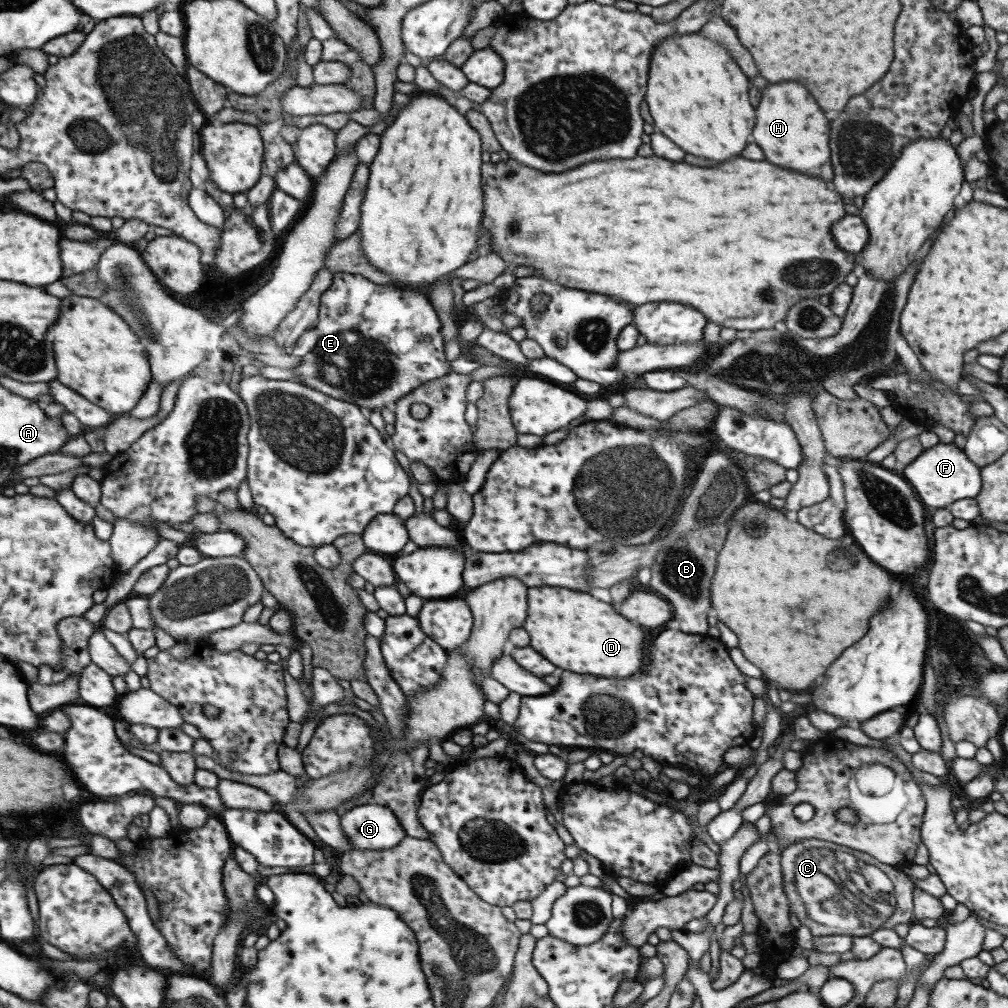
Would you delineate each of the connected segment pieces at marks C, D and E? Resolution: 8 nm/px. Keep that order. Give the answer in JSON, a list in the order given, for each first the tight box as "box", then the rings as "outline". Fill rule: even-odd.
[{"box":[780,839,914,937],"outline":[[[805,839],[799,842],[793,842],[790,845],[787,844],[781,851],[780,855],[780,871],[782,874],[782,889],[788,900],[788,911],[790,914],[794,914],[795,918],[799,920],[799,924],[807,926],[809,928],[811,936],[829,936],[839,935],[845,932],[852,937],[869,936],[876,928],[892,929],[895,924],[907,924],[912,915],[912,890],[914,884],[908,879],[908,876],[903,871],[897,871],[889,864],[883,864],[876,858],[865,854],[859,850],[847,846],[841,846],[817,839]]]},{"box":[521,586,643,678],"outline":[[[557,586],[527,590],[527,618],[521,626],[529,634],[529,646],[553,666],[603,678],[625,678],[635,674],[643,660],[643,630],[617,614],[609,604],[583,592]]]},{"box":[290,273,450,411],"outline":[[[333,273],[332,283],[320,294],[318,319],[313,328],[304,332],[295,342],[292,354],[299,356],[299,363],[290,368],[298,383],[347,403],[358,405],[364,411],[392,407],[396,400],[414,388],[445,376],[450,362],[443,355],[443,337],[440,322],[432,304],[417,289],[399,287],[391,283],[376,285],[361,275]],[[391,358],[409,360],[399,370],[391,368]]]}]

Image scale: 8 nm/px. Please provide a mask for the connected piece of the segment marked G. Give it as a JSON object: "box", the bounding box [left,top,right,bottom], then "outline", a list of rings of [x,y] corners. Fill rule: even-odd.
{"box":[338,801,406,850],"outline":[[[371,801],[346,810],[338,821],[352,850],[393,848],[406,835],[391,810]]]}

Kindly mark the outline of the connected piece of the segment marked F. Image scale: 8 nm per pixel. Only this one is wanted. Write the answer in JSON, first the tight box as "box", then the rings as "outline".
{"box":[902,442,980,508],"outline":[[[954,442],[936,443],[924,451],[909,464],[902,468],[904,480],[911,486],[923,507],[945,508],[947,504],[959,500],[959,498],[973,498],[980,491],[980,468],[973,464],[965,454],[964,449],[959,448]]]}

